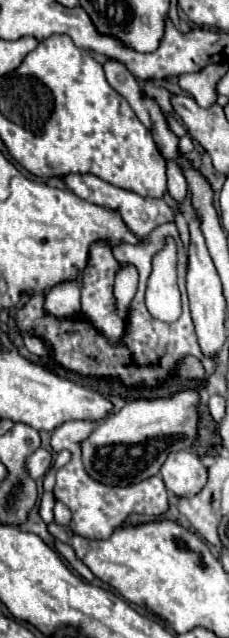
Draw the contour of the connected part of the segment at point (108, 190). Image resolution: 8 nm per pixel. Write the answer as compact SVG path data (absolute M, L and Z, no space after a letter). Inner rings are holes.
M69 174L63 178L69 186L71 192L75 192L79 198L83 200L89 200L93 204L99 204L99 206L105 206L105 208L111 208L111 210L119 210L121 218L125 220L125 224L131 228L131 232L135 234L149 234L153 232L153 228L165 224L165 222L173 222L175 220L175 210L169 202L165 202L163 198L143 198L135 192L129 192L129 190L123 190L123 188L117 188L93 174Z

